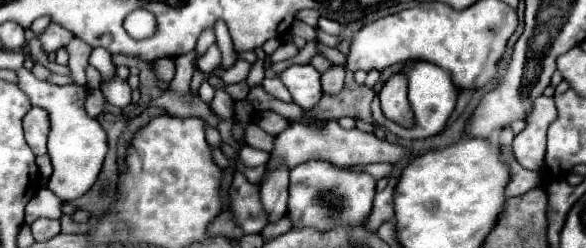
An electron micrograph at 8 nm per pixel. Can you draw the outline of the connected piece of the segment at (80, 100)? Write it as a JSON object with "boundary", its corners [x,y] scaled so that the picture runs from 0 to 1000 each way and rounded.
{"boundary":[[[38,274],[31,282],[31,347],[48,379],[55,427],[68,427],[82,444],[85,460],[85,548],[82,548],[82,621],[89,637],[92,694],[78,742],[82,766],[89,766],[102,806],[130,806],[140,782],[147,782],[160,734],[167,726],[167,702],[174,685],[177,629],[184,613],[184,565],[181,532],[171,508],[167,484],[154,476],[143,444],[147,363],[133,339],[116,347],[96,347],[65,323],[51,282]]]}

